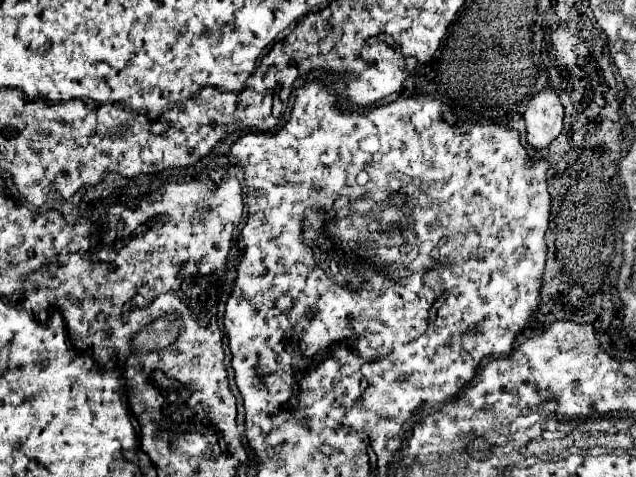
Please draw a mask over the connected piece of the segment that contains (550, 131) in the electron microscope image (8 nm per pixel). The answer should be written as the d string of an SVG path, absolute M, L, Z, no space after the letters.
M547 88L533 96L525 110L527 124L527 142L533 150L549 148L549 144L563 130L563 106L557 94Z

